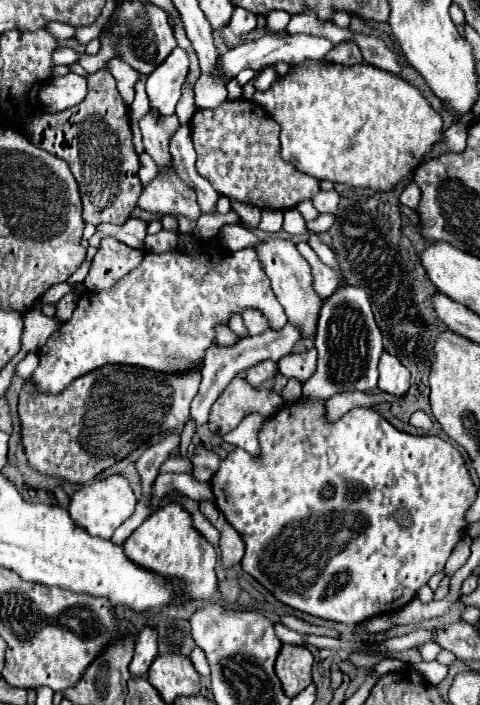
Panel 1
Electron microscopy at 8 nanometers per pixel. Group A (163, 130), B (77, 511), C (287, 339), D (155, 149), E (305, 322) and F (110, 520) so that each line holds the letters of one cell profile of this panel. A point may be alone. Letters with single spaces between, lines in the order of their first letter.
A D
B F
C
E

